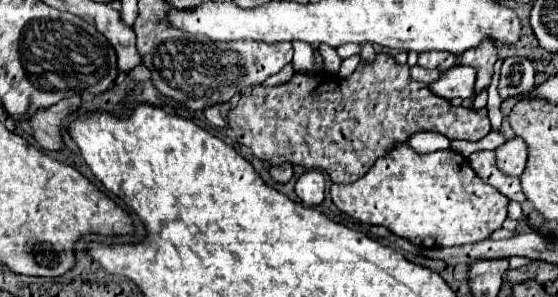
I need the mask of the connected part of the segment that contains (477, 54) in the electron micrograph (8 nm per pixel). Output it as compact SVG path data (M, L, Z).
M480 42L480 46L476 46L472 50L466 50L464 54L458 56L458 64L472 66L478 72L476 92L480 92L480 90L490 86L490 78L492 78L496 60L498 60L498 56L496 56L494 42Z

